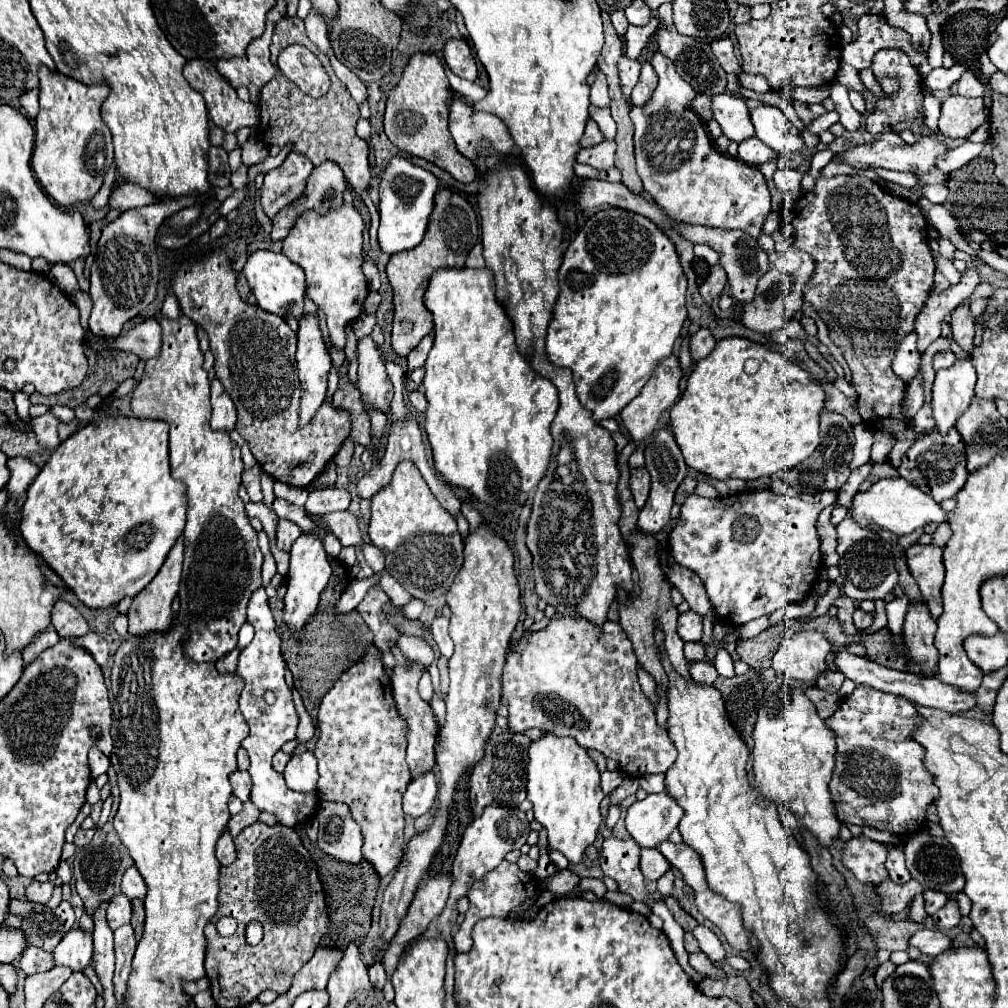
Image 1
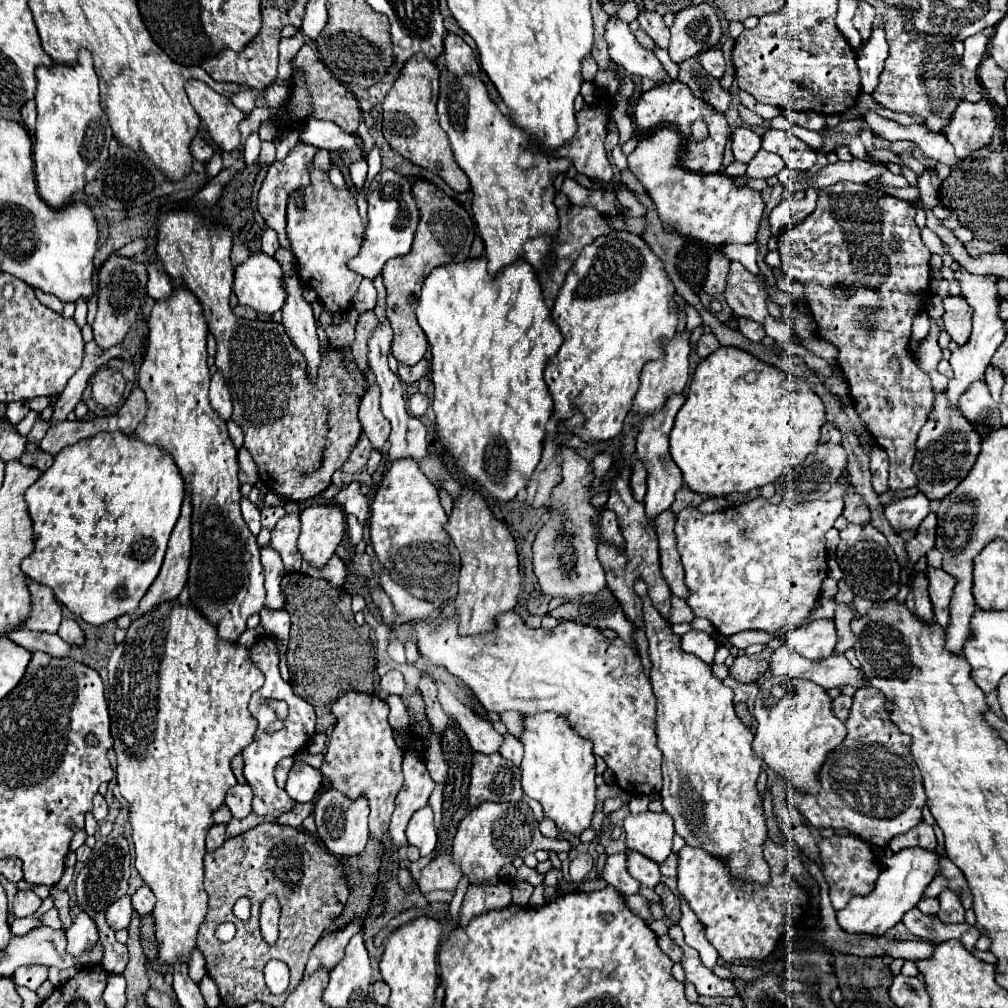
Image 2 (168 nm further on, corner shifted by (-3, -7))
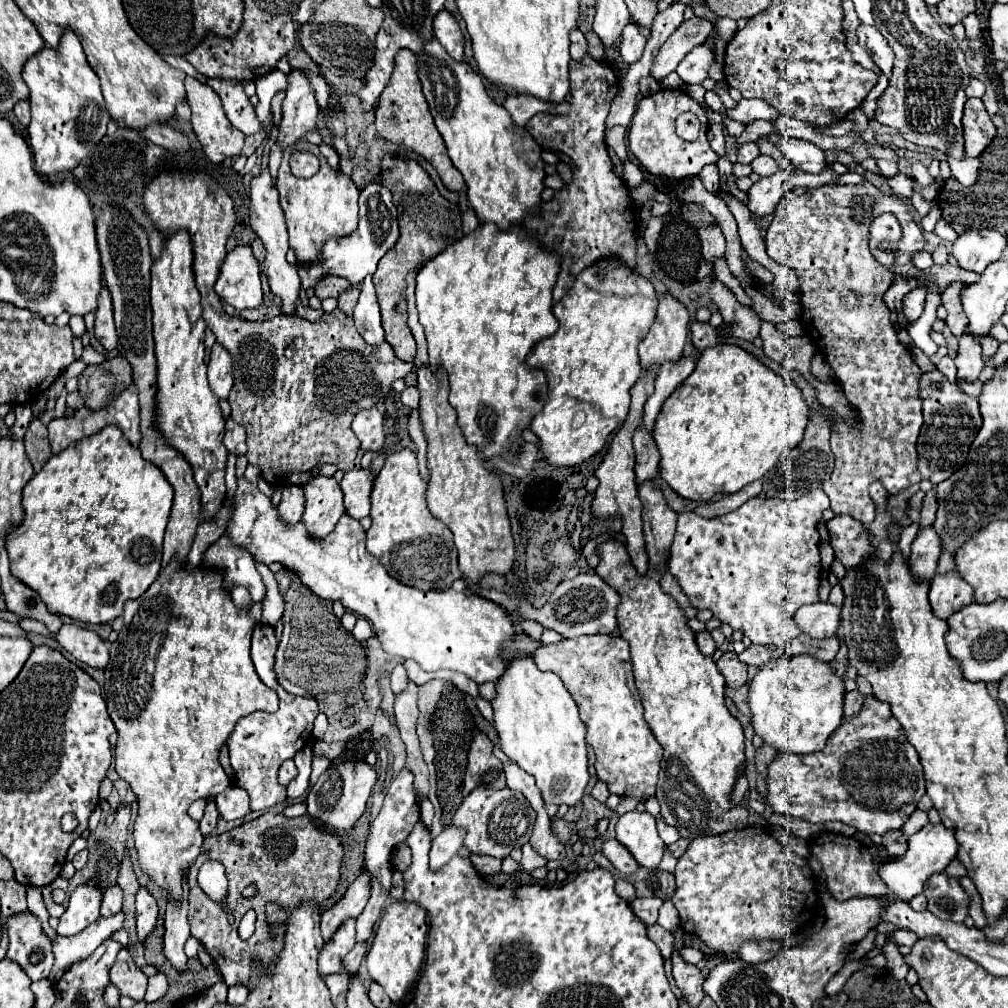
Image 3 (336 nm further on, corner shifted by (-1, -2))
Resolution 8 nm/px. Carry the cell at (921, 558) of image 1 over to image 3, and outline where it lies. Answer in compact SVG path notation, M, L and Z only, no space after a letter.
M956 573L936 575L930 585L930 605L936 617L948 619L952 613L972 603L972 587Z

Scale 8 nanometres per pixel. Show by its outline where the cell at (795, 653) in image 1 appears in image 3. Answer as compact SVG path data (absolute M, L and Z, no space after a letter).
M832 603L800 607L800 611L796 611L796 623L806 635L814 639L832 637L836 635L836 629L840 625L840 609L834 607Z

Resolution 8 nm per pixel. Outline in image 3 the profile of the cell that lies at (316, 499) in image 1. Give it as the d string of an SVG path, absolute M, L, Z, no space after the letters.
M350 469L340 481L344 491L346 513L354 519L370 515L370 491L374 485L374 473L370 469Z

